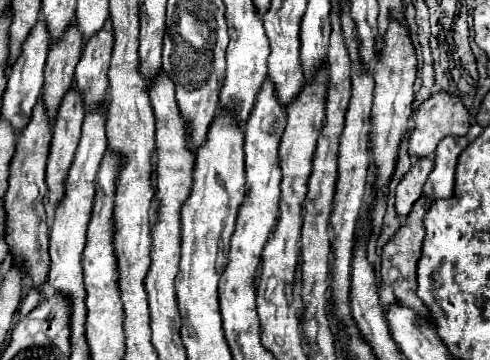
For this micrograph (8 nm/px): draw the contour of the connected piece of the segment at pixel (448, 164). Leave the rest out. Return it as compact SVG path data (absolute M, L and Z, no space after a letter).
M444 138L436 148L434 170L424 184L424 196L430 200L448 200L454 196L454 170L460 152L468 146L468 138Z

